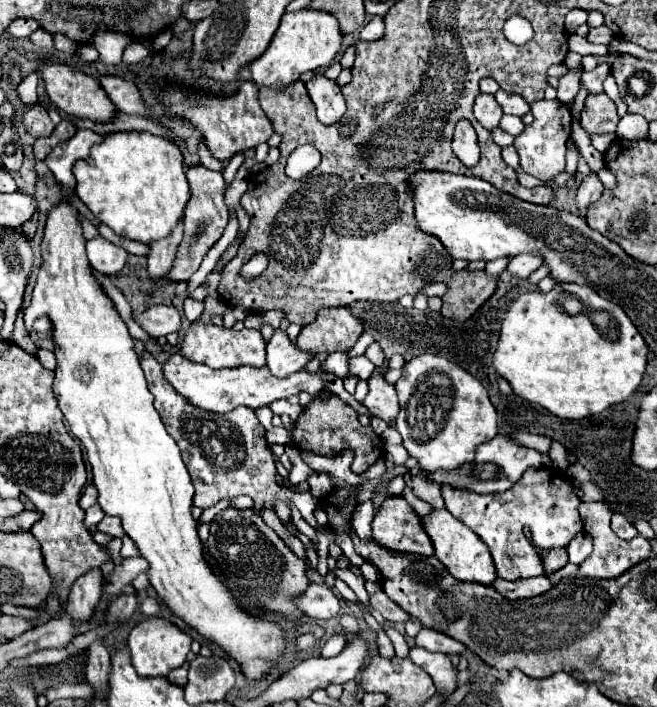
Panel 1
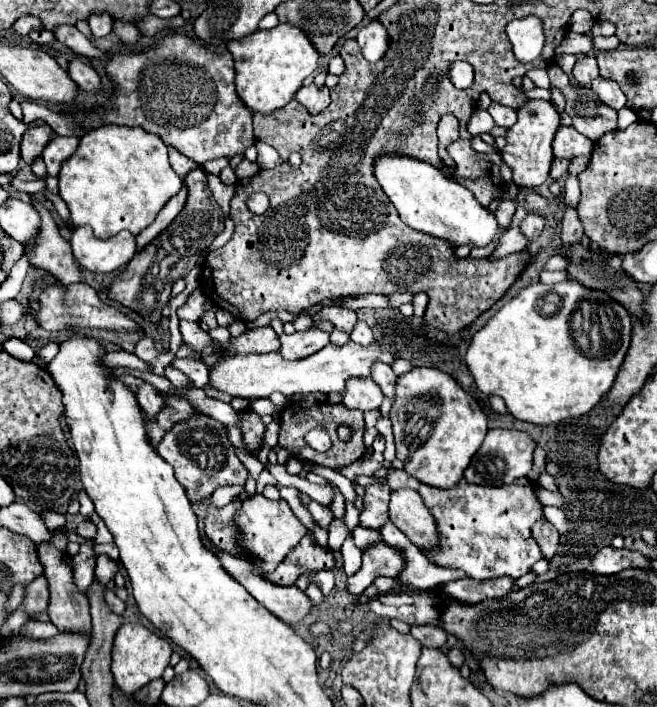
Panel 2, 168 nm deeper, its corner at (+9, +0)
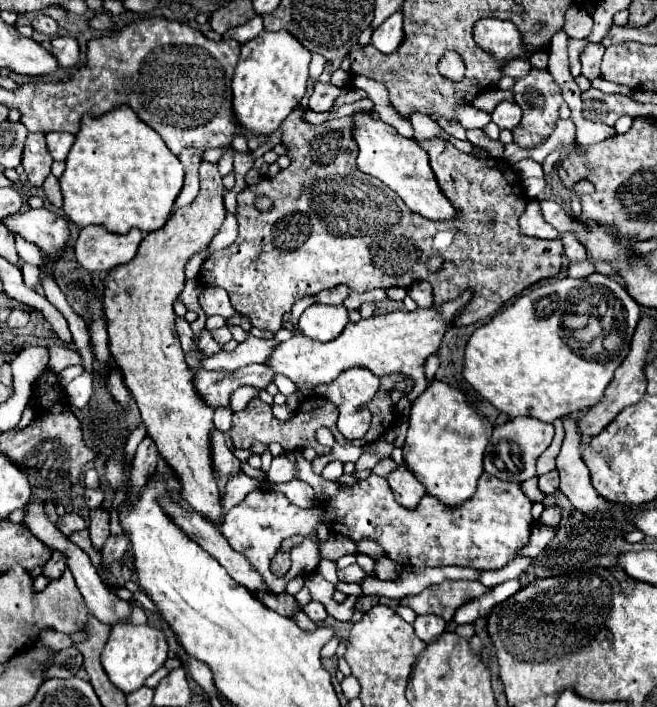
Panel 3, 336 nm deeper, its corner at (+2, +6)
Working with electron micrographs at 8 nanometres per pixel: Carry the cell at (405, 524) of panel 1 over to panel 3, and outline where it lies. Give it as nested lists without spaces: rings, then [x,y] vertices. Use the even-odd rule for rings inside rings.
[[[351,565],[351,567],[345,567],[345,569],[337,569],[337,577],[339,577],[339,581],[345,581],[345,583],[359,583],[367,575],[361,571],[359,565]]]

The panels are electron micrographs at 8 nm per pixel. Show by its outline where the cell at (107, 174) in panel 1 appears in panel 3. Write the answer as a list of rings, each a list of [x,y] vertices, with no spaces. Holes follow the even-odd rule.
[[[123,105],[121,109],[115,109],[113,113],[105,113],[101,117],[85,115],[65,163],[67,167],[59,177],[65,201],[63,211],[79,227],[101,225],[109,233],[127,233],[131,227],[137,227],[143,233],[157,231],[171,217],[173,201],[183,187],[181,161],[169,151],[165,141],[161,141],[161,135],[155,129],[149,129],[149,125],[145,125],[133,113],[133,109],[129,109],[129,105]]]

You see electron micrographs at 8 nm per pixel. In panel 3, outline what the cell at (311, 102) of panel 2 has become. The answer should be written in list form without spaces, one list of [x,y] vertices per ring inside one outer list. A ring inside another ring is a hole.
[[[315,83],[315,89],[313,89],[313,95],[309,99],[309,107],[315,111],[315,113],[323,113],[323,111],[329,111],[333,101],[337,99],[337,95],[341,93],[339,87],[331,85],[331,83]]]

